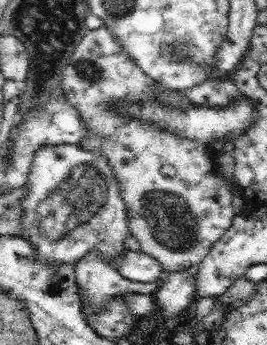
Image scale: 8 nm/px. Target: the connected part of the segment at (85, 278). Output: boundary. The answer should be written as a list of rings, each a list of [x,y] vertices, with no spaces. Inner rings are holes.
[[[93,249],[81,261],[74,264],[76,282],[79,293],[86,299],[94,313],[103,311],[105,303],[117,295],[130,293],[147,295],[153,294],[158,285],[166,278],[163,272],[153,283],[132,282],[121,275],[105,258]]]

